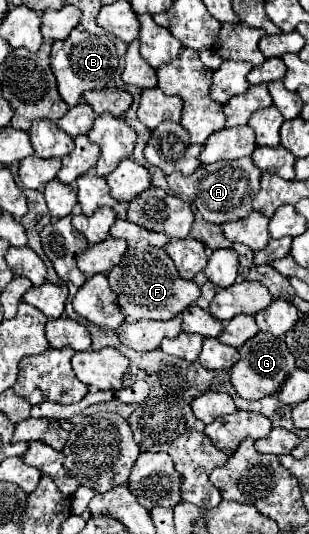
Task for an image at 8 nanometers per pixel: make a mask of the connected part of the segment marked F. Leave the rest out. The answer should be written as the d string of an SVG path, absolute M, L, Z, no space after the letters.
M144 240L128 246L122 262L114 266L108 274L108 280L112 292L118 296L118 306L122 308L128 322L140 318L170 320L182 314L182 310L192 306L200 296L200 288L196 286L196 282L180 278L174 262L164 252L164 248L154 248Z

